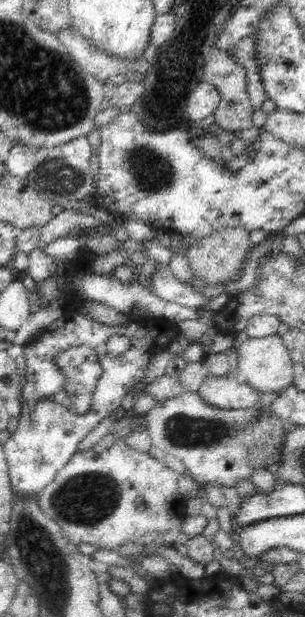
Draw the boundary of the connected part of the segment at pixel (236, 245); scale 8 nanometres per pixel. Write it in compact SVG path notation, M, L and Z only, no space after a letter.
M226 227L212 232L210 236L199 238L198 242L194 242L188 250L184 249L194 277L202 279L208 285L234 280L234 276L243 271L244 260L246 260L248 252L253 250L253 246L250 246L250 234L251 232L246 228Z

